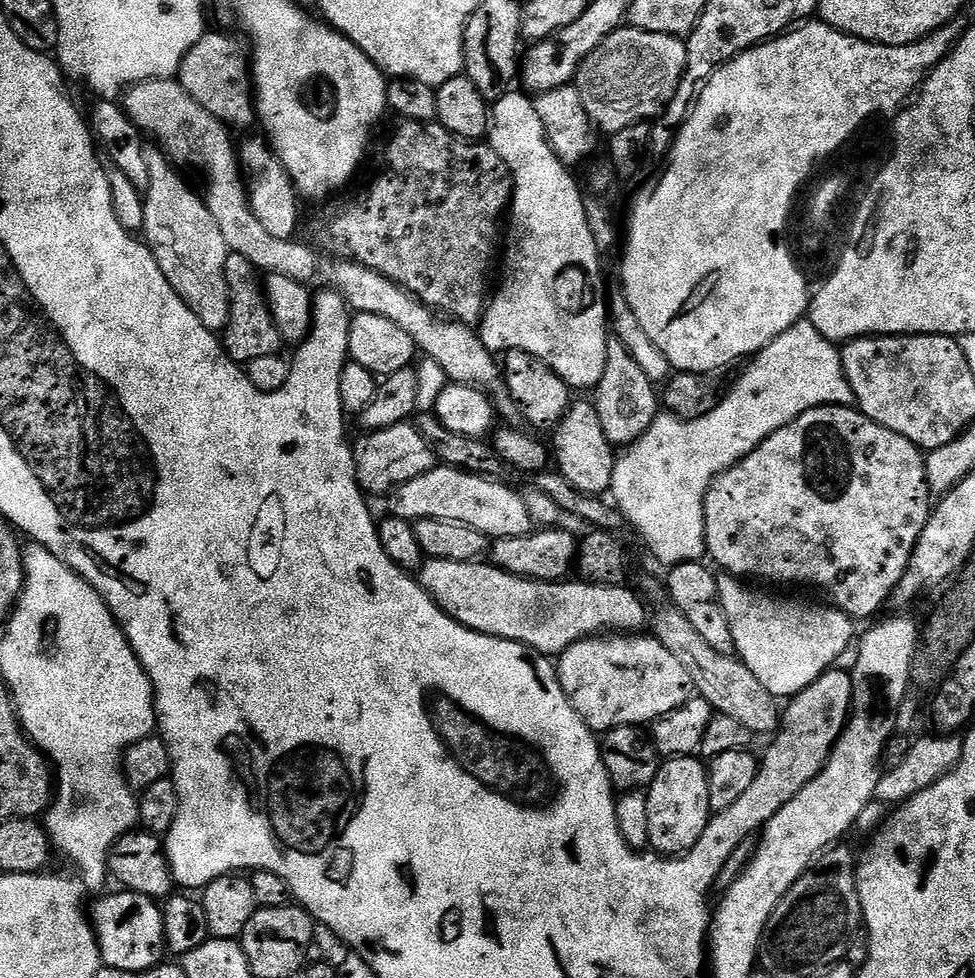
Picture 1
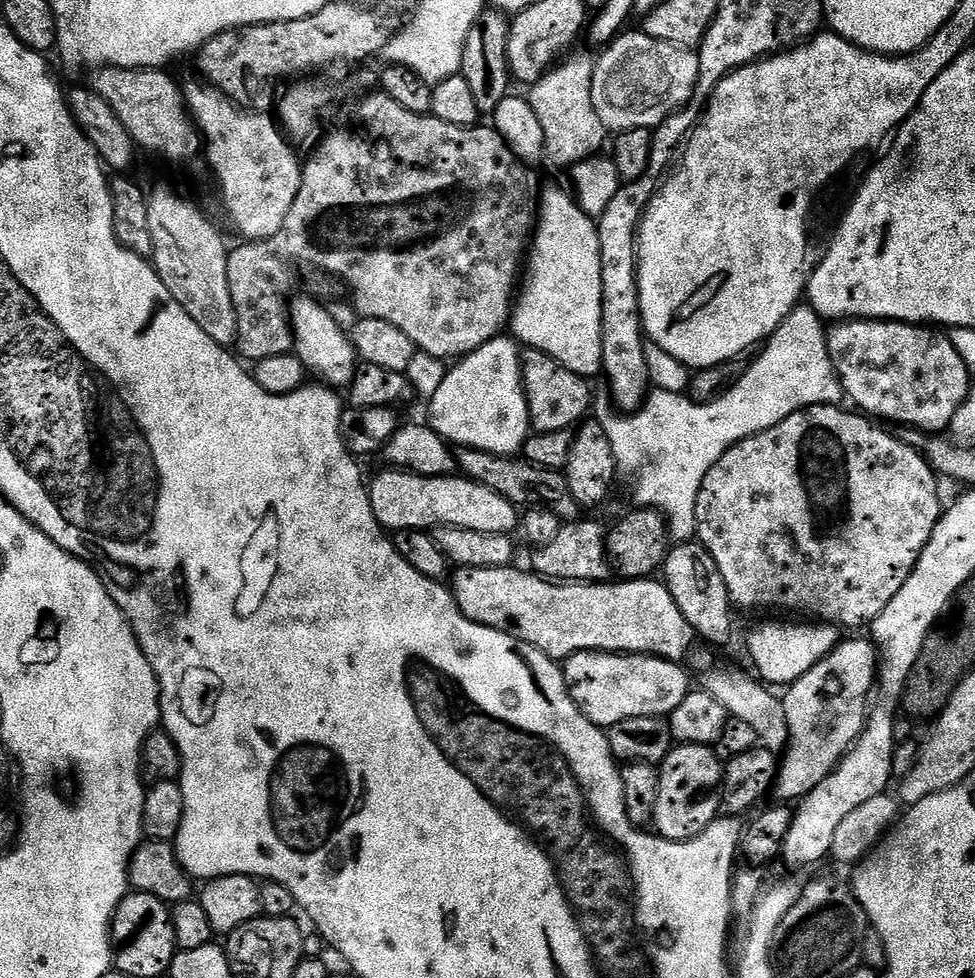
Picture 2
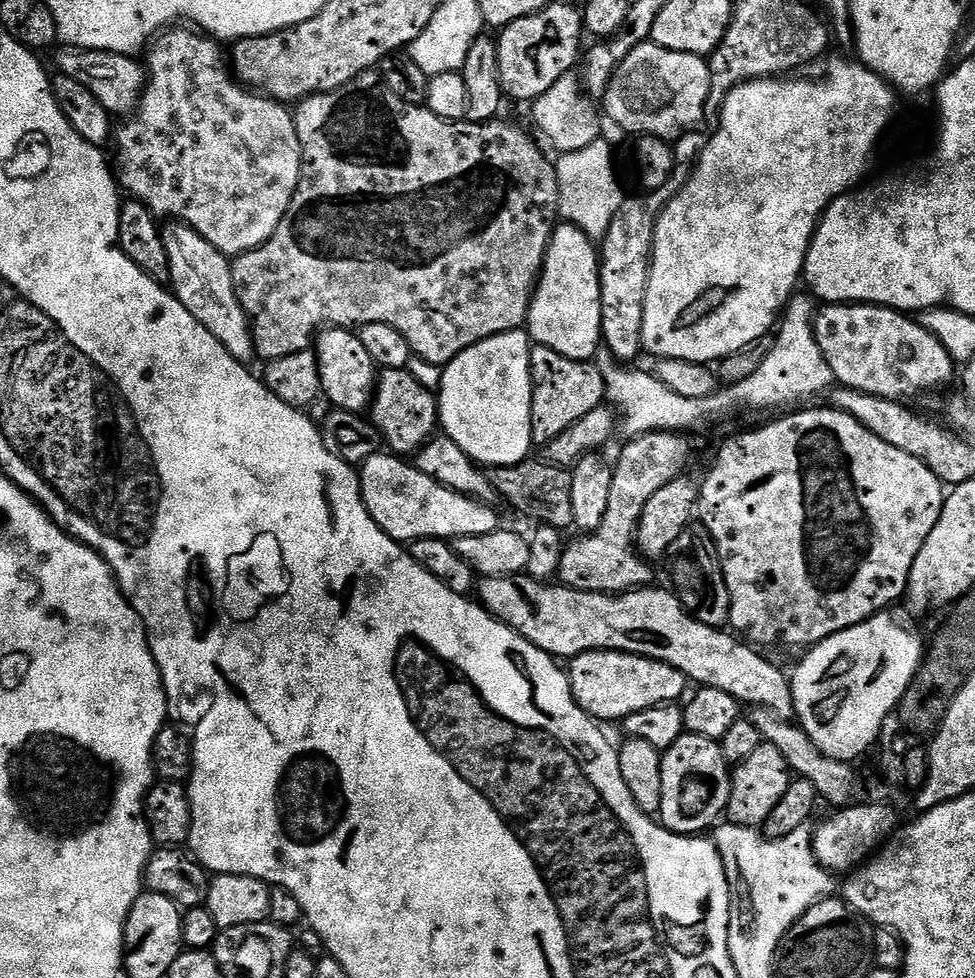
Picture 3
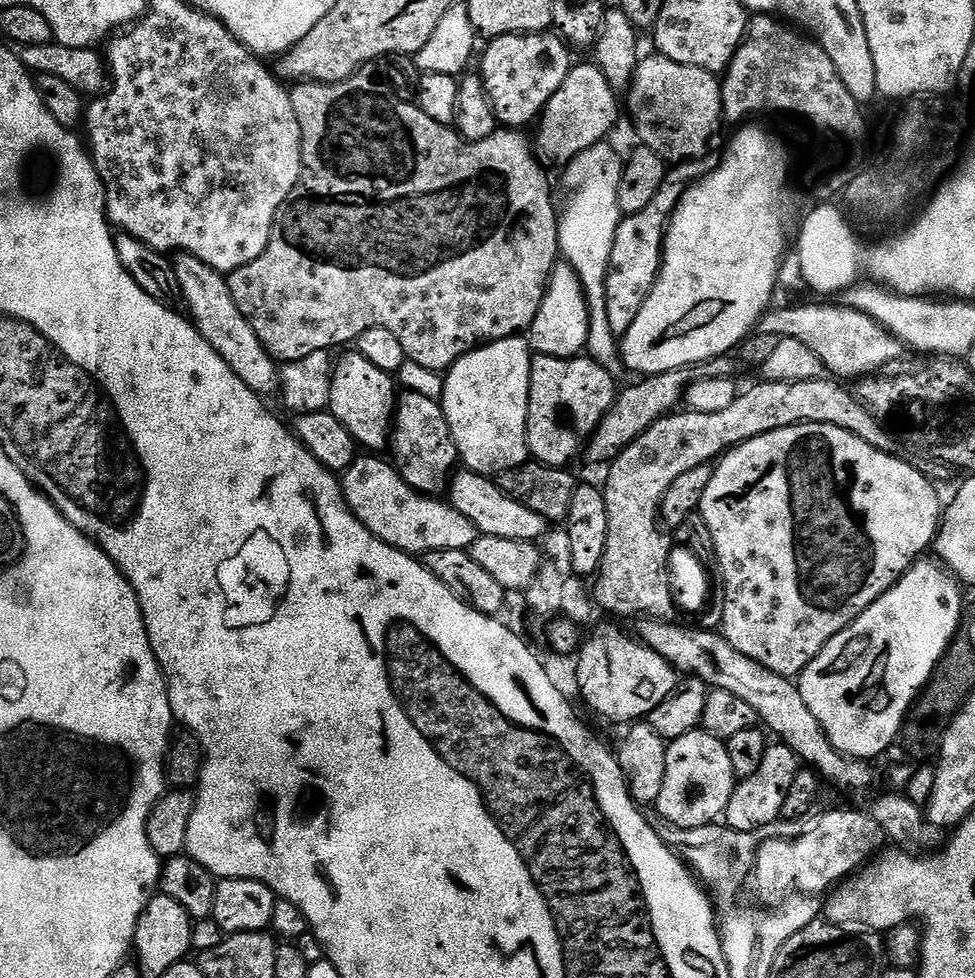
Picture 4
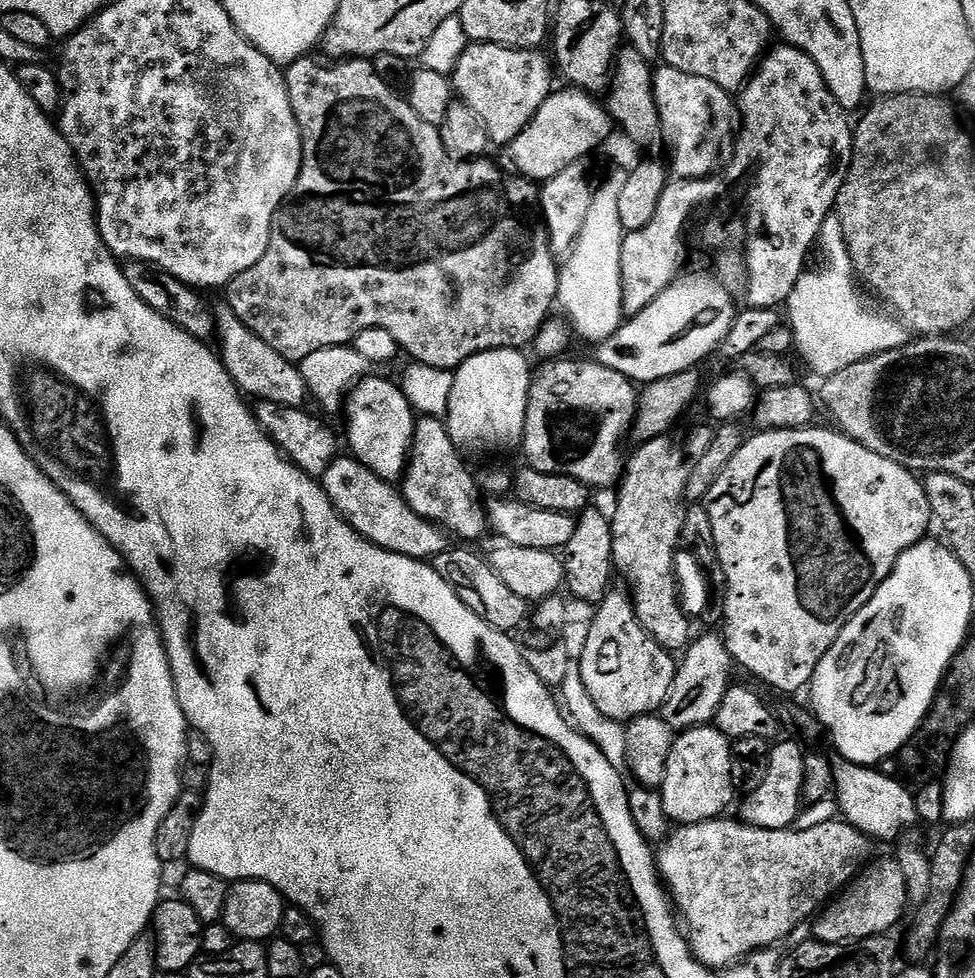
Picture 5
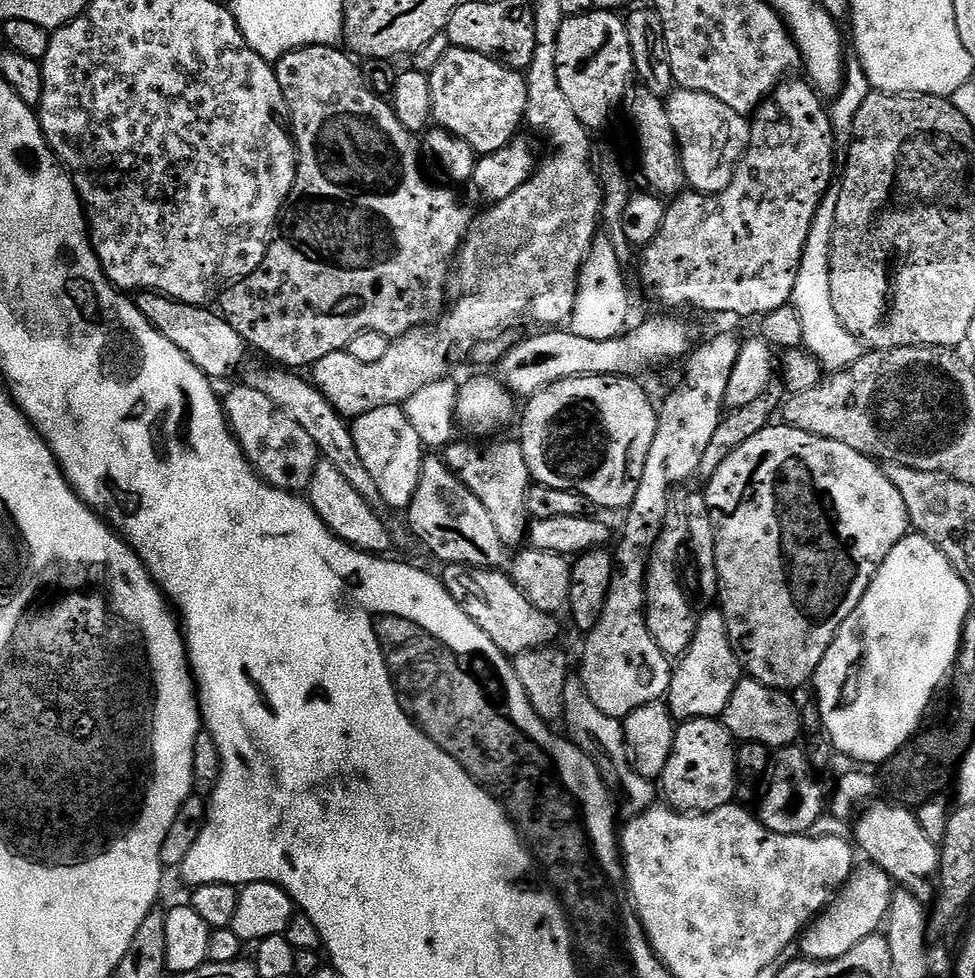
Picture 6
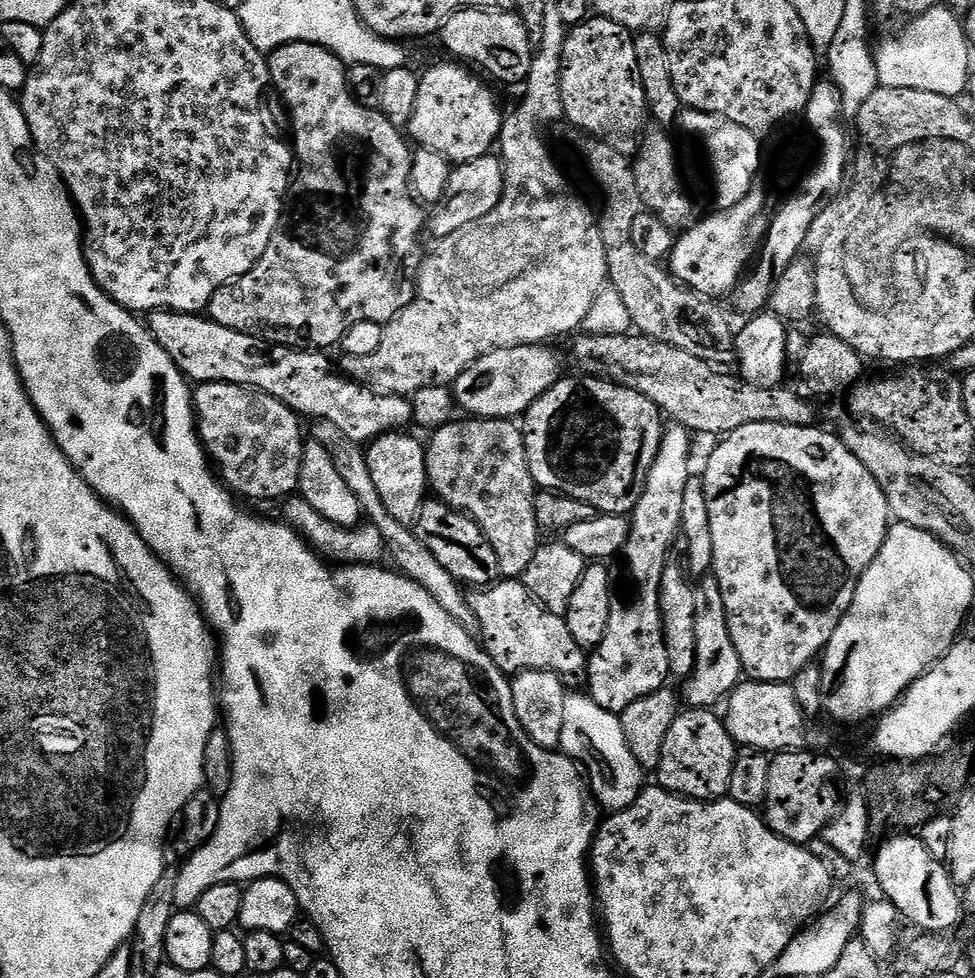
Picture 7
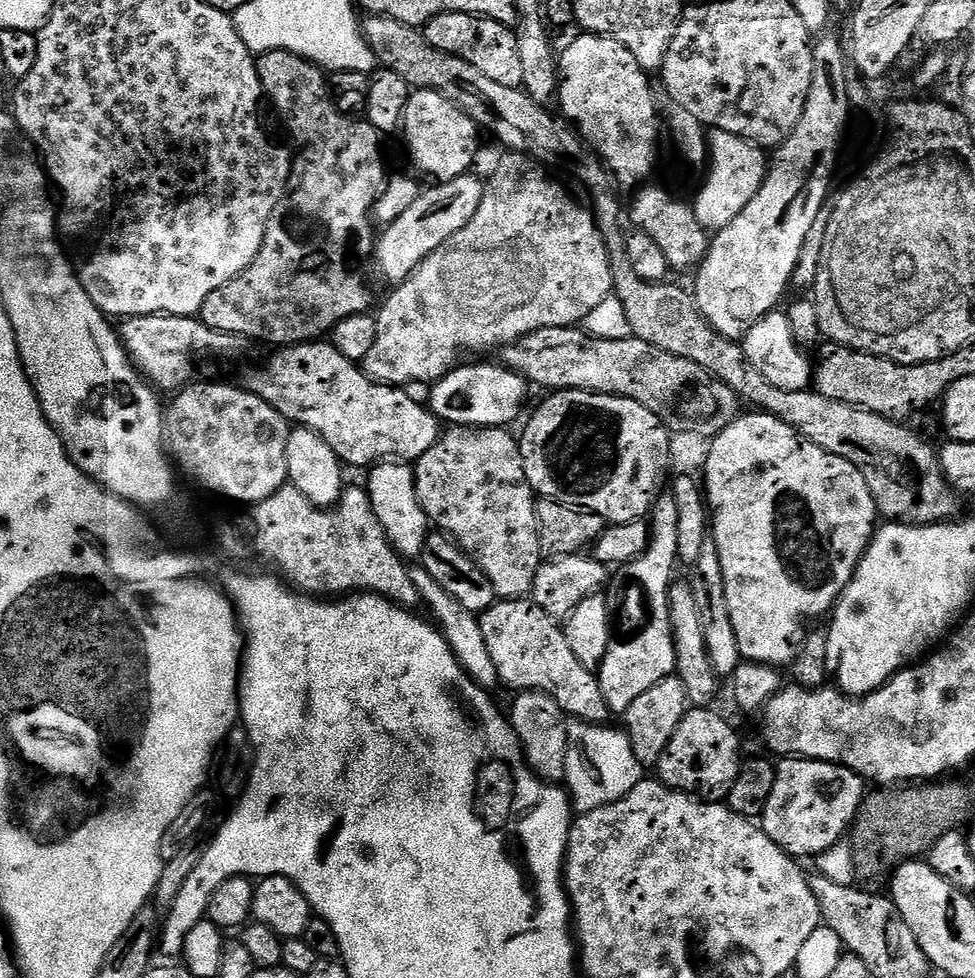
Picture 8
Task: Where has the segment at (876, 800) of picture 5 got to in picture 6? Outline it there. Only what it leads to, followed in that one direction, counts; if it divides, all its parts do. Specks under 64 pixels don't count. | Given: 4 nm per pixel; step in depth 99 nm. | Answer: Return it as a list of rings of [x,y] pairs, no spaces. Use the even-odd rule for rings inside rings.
[[[895,802],[888,804],[873,803],[863,809],[860,821],[857,819],[856,840],[854,844],[868,855],[867,859],[877,864],[899,887],[908,891],[922,901],[928,902],[936,896],[937,868],[940,867],[938,845],[926,838],[922,826],[918,822],[915,811],[911,807],[901,806]]]

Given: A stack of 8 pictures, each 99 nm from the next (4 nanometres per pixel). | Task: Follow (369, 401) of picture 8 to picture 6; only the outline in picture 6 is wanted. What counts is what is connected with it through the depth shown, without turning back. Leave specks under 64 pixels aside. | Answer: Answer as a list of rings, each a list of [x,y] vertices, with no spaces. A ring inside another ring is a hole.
[[[147,290],[137,291],[134,299],[141,314],[166,338],[170,338],[170,342],[174,342],[174,346],[178,346],[178,350],[182,350],[182,354],[186,354],[186,358],[190,358],[190,362],[194,362],[194,366],[198,366],[208,376],[209,380],[219,382],[223,376],[230,375],[243,362],[244,352],[246,353],[244,339],[238,334],[238,330],[234,330],[234,326],[230,326],[230,322],[224,320],[219,311],[212,309],[211,312],[211,307],[187,304],[181,300],[164,296],[160,292],[149,292]]]

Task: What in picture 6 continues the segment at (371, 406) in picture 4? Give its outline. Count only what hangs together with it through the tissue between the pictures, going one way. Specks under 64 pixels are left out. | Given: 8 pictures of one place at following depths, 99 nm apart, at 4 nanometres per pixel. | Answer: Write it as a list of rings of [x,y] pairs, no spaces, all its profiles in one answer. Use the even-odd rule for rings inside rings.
[[[383,404],[355,417],[350,427],[354,446],[358,446],[358,458],[362,458],[366,470],[374,477],[383,503],[387,507],[407,509],[408,503],[414,498],[414,490],[418,490],[426,448],[420,443],[417,431],[410,424],[403,407],[399,404]]]

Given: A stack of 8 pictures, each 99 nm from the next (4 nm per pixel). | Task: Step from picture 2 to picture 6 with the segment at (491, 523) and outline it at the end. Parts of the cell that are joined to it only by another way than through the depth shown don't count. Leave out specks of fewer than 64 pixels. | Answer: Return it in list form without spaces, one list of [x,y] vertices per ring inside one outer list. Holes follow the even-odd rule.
[[[321,459],[320,465],[314,470],[314,478],[306,490],[306,499],[312,509],[326,522],[326,526],[338,538],[342,538],[347,544],[360,548],[363,552],[373,554],[387,553],[387,548],[392,544],[392,536],[388,528],[380,518],[379,511],[368,504],[362,494],[354,490],[338,470],[326,459]]]

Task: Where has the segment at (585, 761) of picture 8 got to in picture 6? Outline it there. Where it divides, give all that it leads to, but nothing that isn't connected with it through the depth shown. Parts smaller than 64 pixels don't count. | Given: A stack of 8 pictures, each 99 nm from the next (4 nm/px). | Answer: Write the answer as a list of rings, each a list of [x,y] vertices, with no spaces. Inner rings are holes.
[[[569,675],[566,682],[562,720],[563,723],[568,723],[567,739],[578,745],[591,760],[600,765],[600,773],[604,776],[604,782],[618,801],[618,812],[621,817],[637,816],[657,803],[657,785],[651,780],[642,778],[642,774],[634,771],[628,760],[628,748],[624,744],[623,723],[615,716],[602,714],[602,710],[598,710],[598,706],[594,706],[590,694],[586,694],[584,681],[580,679],[579,675]]]

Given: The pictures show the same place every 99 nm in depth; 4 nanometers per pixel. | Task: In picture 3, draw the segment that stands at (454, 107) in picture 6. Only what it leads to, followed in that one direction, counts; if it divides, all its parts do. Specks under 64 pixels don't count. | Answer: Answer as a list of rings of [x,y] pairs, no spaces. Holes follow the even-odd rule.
[[[549,2],[540,12],[518,22],[510,22],[498,36],[498,70],[509,101],[526,100],[533,102],[546,94],[563,75],[577,67],[582,56],[580,39],[585,39],[586,29],[581,9],[572,4]],[[576,64],[576,67],[574,67]]]

